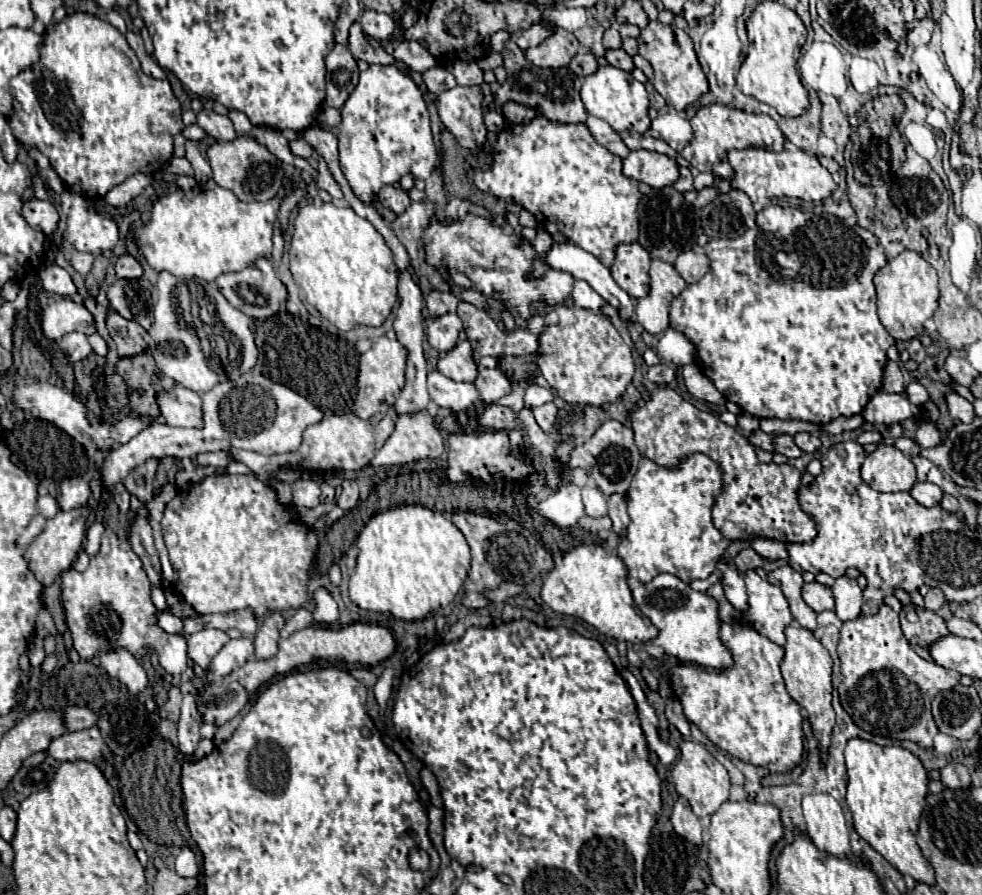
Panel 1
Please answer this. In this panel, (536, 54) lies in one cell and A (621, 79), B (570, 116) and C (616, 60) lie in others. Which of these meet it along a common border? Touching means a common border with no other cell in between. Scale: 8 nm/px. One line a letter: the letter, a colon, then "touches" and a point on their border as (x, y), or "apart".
A: apart
B: touches (542, 66)
C: apart

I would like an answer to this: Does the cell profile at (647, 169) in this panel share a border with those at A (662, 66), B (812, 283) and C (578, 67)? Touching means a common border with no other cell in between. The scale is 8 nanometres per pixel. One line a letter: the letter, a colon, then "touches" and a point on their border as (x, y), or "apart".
A: apart
B: apart
C: apart

